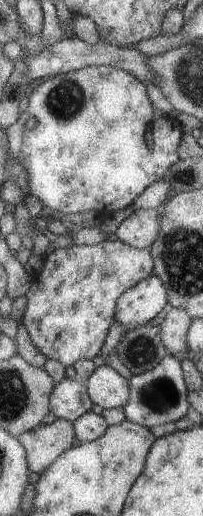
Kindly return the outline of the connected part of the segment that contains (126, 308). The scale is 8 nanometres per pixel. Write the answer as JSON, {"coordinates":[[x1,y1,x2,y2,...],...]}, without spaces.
{"coordinates":[[150,275,118,296,114,321,127,331,146,325,161,312,167,301,168,293,161,278]]}

